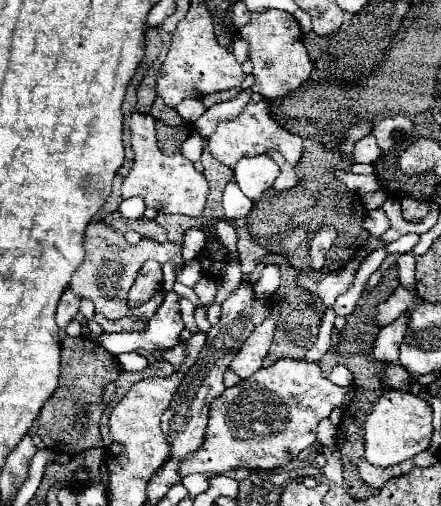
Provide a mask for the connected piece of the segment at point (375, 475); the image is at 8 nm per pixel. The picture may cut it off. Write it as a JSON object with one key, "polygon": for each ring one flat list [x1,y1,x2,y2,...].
{"polygon":[[362,459,360,461,360,475,362,475,362,479,368,485,380,489,390,479,408,473,412,467,414,467,414,461,412,459,410,461,404,461,404,463,398,463,398,465,392,465,392,467,376,467,376,465,370,465,366,459]]}

